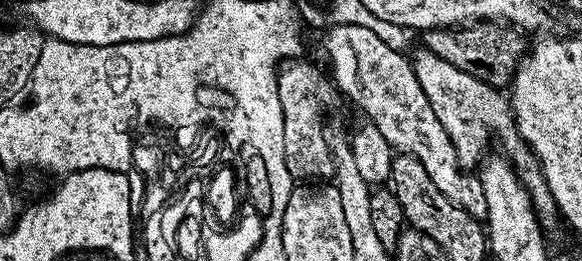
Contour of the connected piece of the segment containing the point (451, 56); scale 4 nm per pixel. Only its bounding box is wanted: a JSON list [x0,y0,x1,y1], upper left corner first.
[423,21,526,87]

